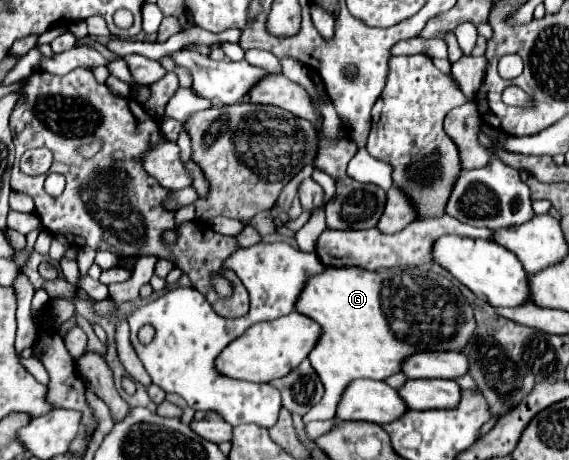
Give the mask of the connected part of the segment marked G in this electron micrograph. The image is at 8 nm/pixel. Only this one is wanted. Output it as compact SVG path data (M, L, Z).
M325 266L323 272L313 274L307 278L299 300L295 302L295 310L321 326L321 336L315 348L309 352L309 362L319 374L321 382L325 384L323 400L313 406L303 416L303 422L313 420L333 420L335 418L335 404L343 394L343 388L357 378L371 378L383 380L391 374L401 372L399 364L403 358L415 352L437 352L437 350L461 350L475 332L475 318L473 308L469 302L459 294L459 288L453 280L439 276L435 272L425 272L417 268L393 268L385 272L369 272L355 266Z

